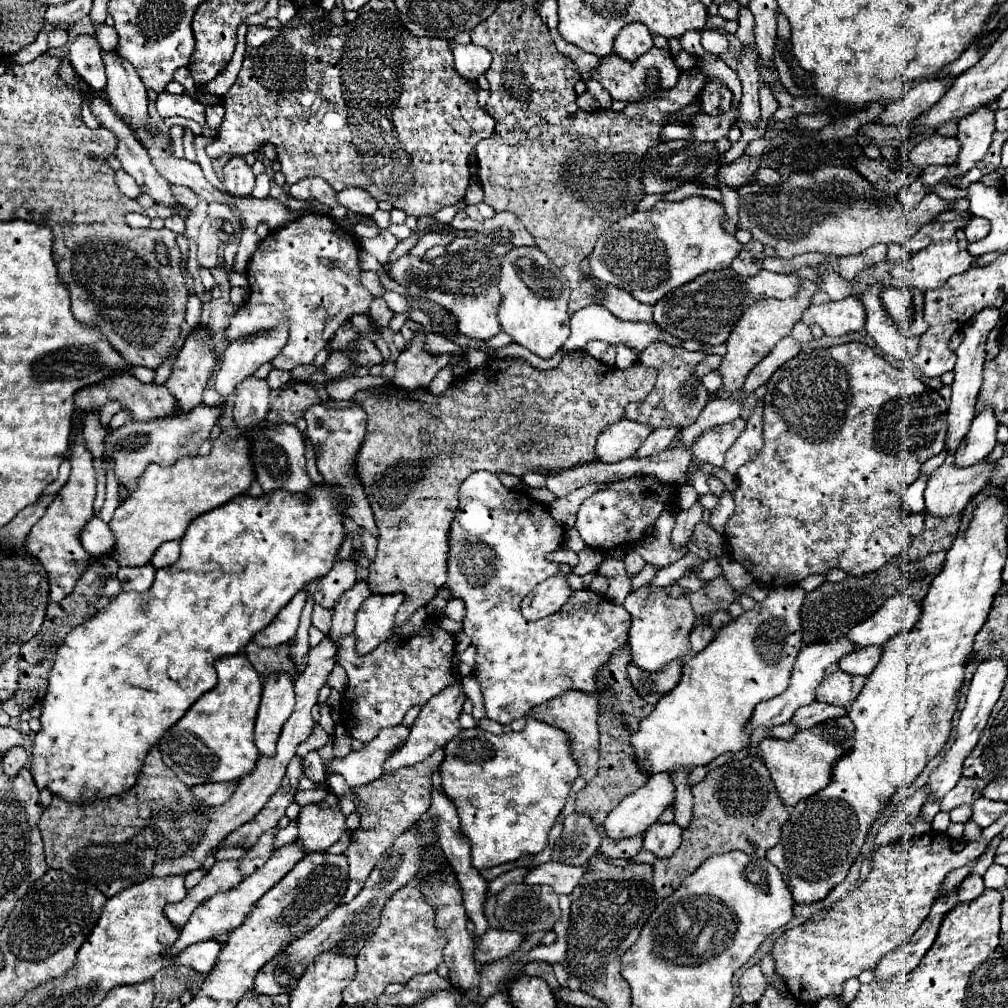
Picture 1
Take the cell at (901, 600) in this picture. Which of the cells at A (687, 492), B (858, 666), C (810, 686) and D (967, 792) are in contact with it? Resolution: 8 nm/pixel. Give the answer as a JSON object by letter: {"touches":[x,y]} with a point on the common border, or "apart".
{"A":"apart","B":{"touches":[869,645]},"C":{"touches":[850,642]},"D":"apart"}

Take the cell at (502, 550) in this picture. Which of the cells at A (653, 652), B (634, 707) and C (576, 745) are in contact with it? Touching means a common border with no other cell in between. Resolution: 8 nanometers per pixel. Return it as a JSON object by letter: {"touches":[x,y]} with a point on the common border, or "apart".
{"A":{"touches":[630,622]},"B":{"touches":[603,665]},"C":{"touches":[559,694]}}

